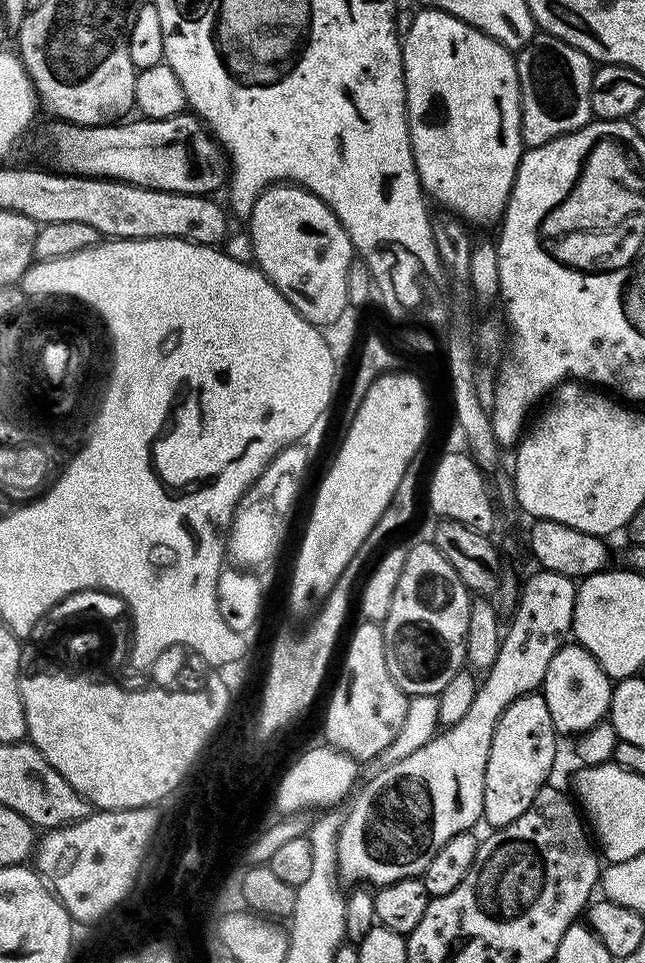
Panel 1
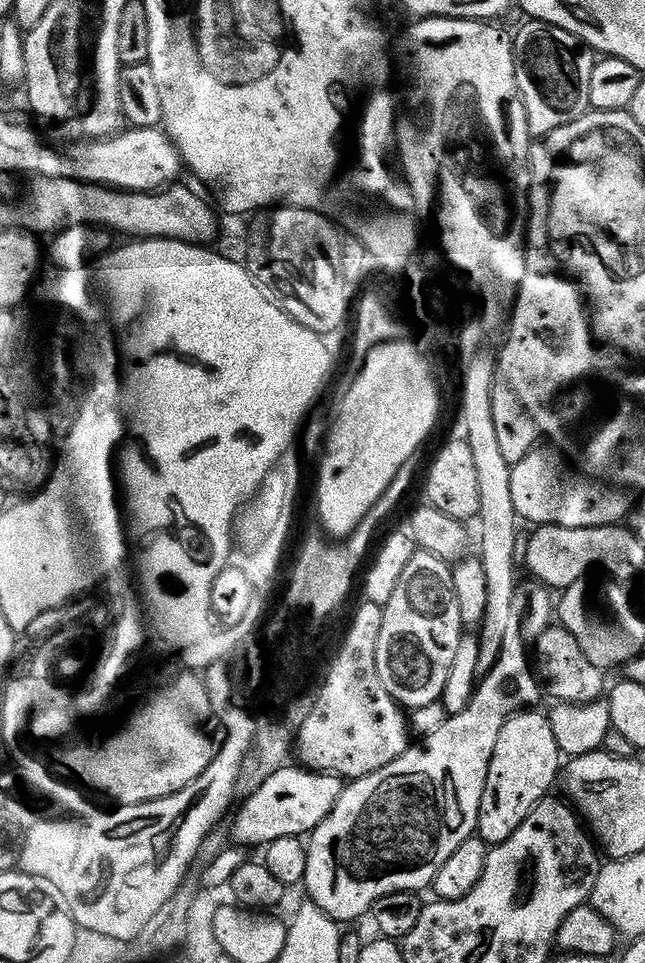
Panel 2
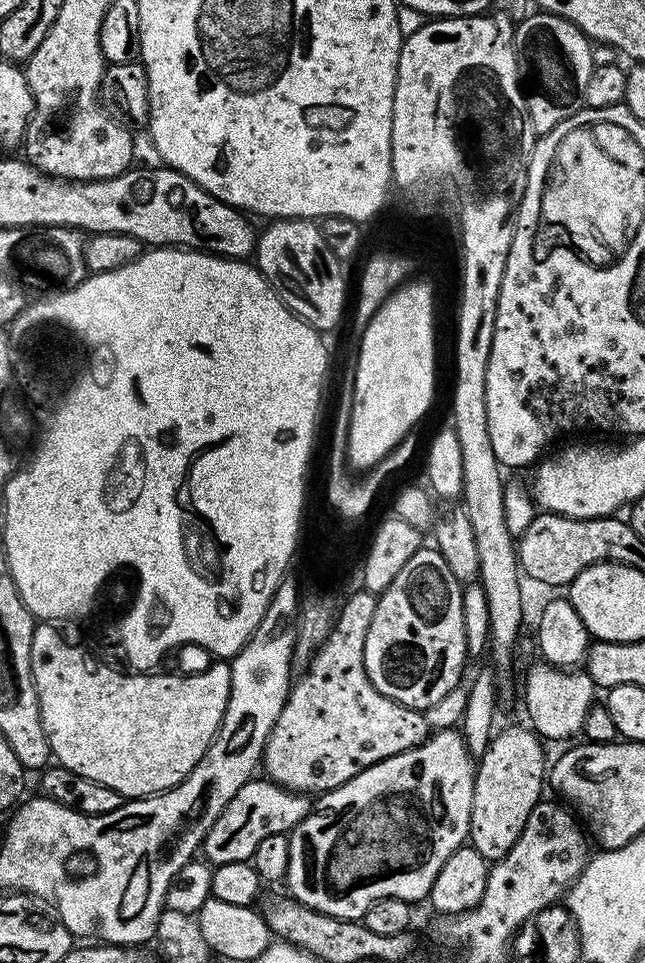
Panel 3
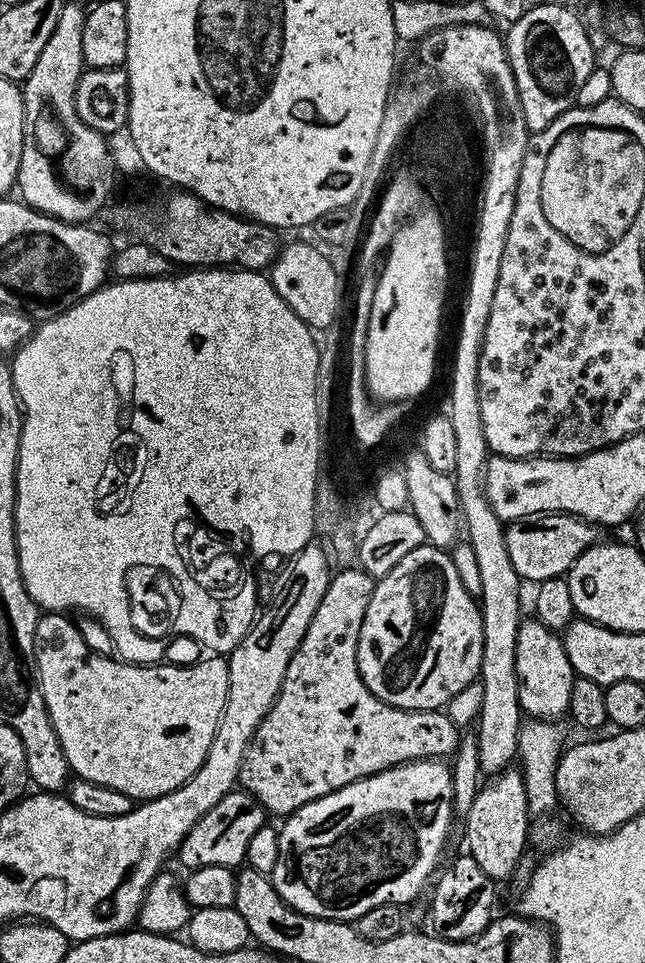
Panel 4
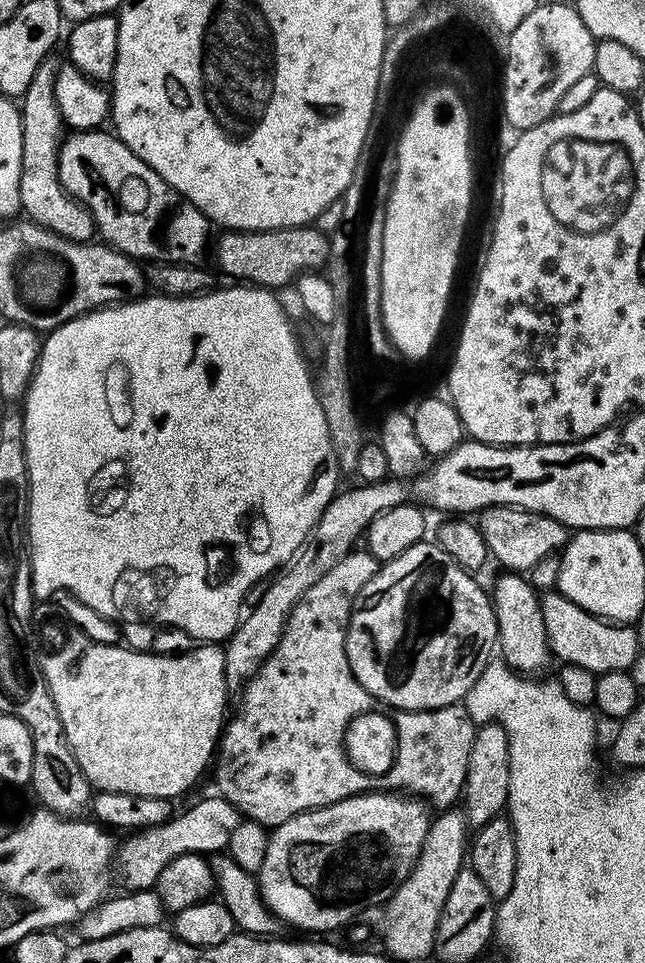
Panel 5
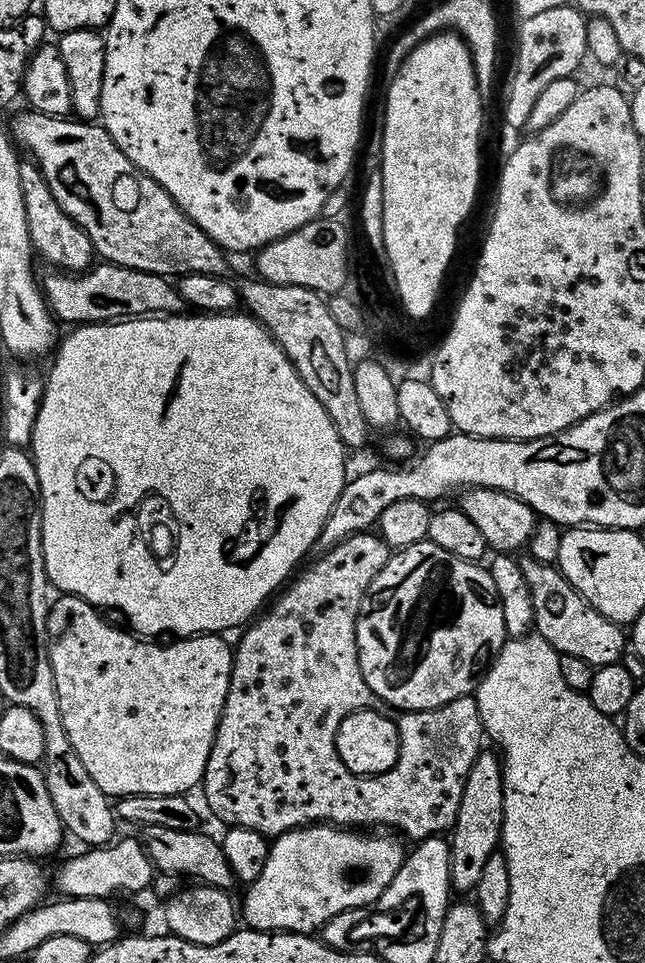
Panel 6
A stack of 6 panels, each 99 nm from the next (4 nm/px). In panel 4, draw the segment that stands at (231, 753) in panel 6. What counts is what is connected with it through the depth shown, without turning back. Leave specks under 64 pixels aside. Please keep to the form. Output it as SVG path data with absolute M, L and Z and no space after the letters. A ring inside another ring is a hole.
M359 566L337 571L328 581L326 594L322 598L322 602L318 602L318 610L314 610L314 618L310 618L310 626L306 630L298 650L294 650L294 654L290 658L290 666L286 666L286 678L282 678L282 686L278 690L276 700L272 703L272 709L262 718L262 722L256 728L254 738L248 744L244 761L240 767L239 787L243 791L249 792L251 796L255 796L257 802L264 808L265 813L272 815L273 812L274 815L280 816L279 818L287 818L302 806L306 806L342 786L384 772L388 768L397 768L399 764L408 764L411 760L451 757L455 753L456 747L460 745L461 729L449 718L447 711L416 712L412 708L395 708L392 704L387 704L385 700L379 700L366 686L366 682L358 670L356 651L358 650L358 634L362 630L362 622L366 618L366 606L370 606L370 598L375 589L376 580L374 577Z

